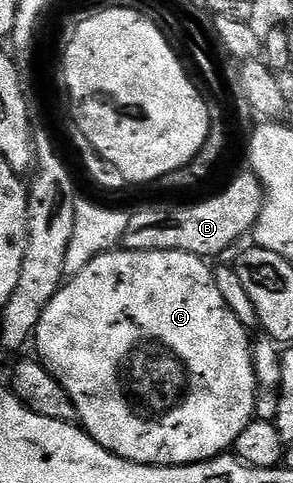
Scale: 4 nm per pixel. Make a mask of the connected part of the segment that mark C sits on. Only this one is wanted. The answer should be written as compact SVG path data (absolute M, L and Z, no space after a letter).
M126 249L107 251L104 255L98 255L93 261L89 261L89 265L85 265L85 269L81 269L81 273L70 276L60 287L59 292L55 294L53 301L49 301L49 305L45 305L45 313L41 313L41 321L37 328L37 340L39 339L37 358L39 362L67 390L69 397L73 397L73 405L79 414L78 422L83 430L90 435L91 439L100 443L106 451L111 451L122 459L128 459L130 463L145 463L149 467L188 467L191 463L205 463L208 459L217 459L220 455L230 452L234 448L237 437L241 437L241 432L245 430L245 425L249 425L252 419L255 418L255 392L258 391L259 386L255 380L255 369L253 367L253 357L251 356L253 339L248 329L243 327L241 321L231 312L224 297L221 297L221 292L215 284L212 268L207 268L207 263L206 258L190 255L184 251L128 251Z

